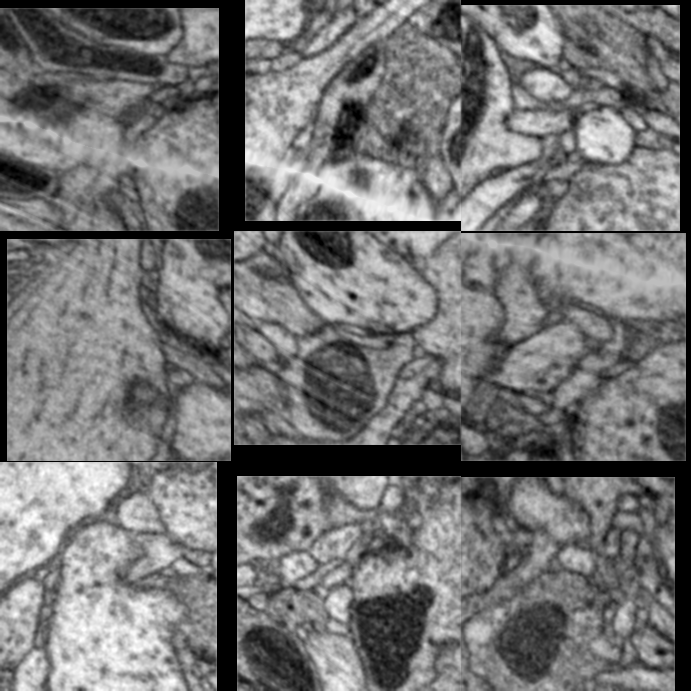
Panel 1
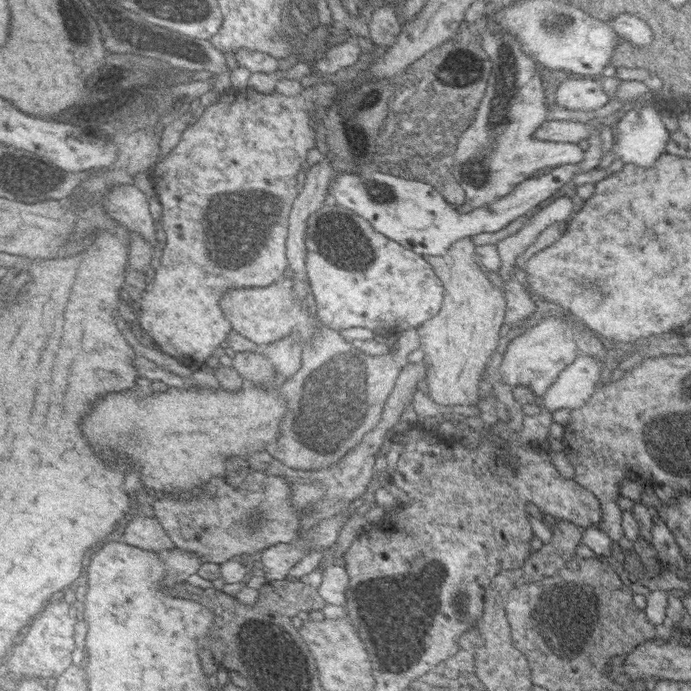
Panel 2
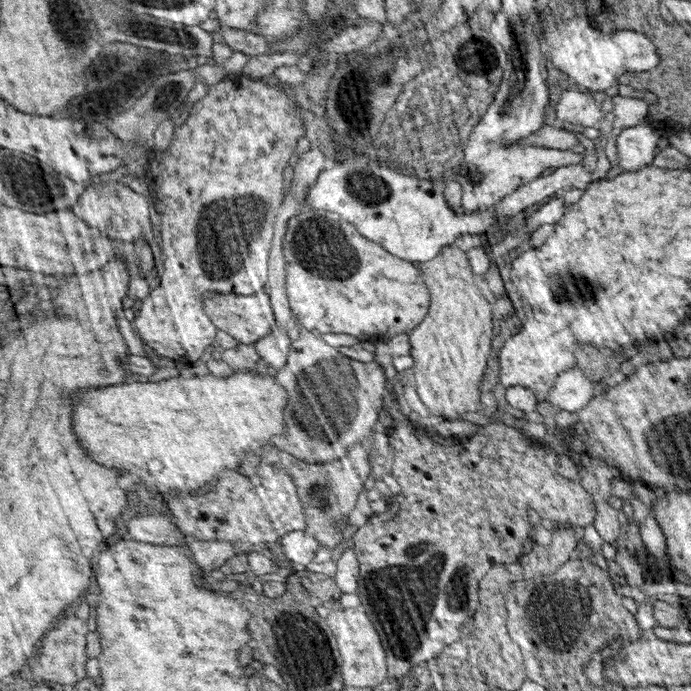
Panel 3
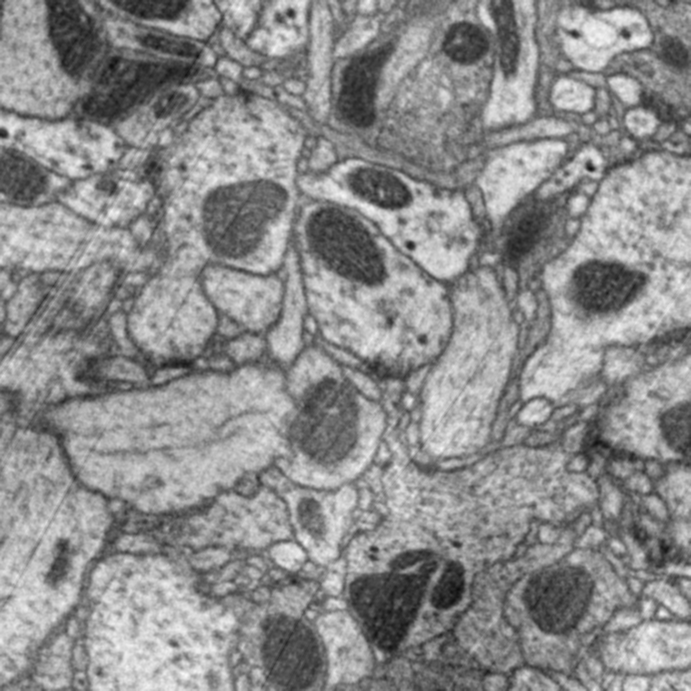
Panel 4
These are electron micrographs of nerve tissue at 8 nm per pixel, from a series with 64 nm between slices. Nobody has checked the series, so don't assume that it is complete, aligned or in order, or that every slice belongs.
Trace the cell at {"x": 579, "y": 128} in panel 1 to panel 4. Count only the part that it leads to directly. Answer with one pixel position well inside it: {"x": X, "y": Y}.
{"x": 641, "y": 123}

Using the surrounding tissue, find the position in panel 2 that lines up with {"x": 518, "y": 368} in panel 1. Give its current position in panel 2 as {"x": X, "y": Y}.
{"x": 508, "y": 362}

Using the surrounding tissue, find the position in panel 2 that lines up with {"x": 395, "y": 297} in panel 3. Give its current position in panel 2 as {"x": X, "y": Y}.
{"x": 411, "y": 291}

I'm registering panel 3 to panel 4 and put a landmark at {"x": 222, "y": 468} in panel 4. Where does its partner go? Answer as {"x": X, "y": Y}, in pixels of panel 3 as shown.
{"x": 229, "y": 454}

